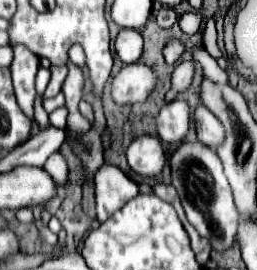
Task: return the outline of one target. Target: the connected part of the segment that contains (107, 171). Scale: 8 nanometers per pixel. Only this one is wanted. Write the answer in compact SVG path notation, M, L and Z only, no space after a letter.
M103 163L103 167L95 171L93 183L95 183L97 219L101 223L139 193L135 181L131 181L119 167L107 163Z

